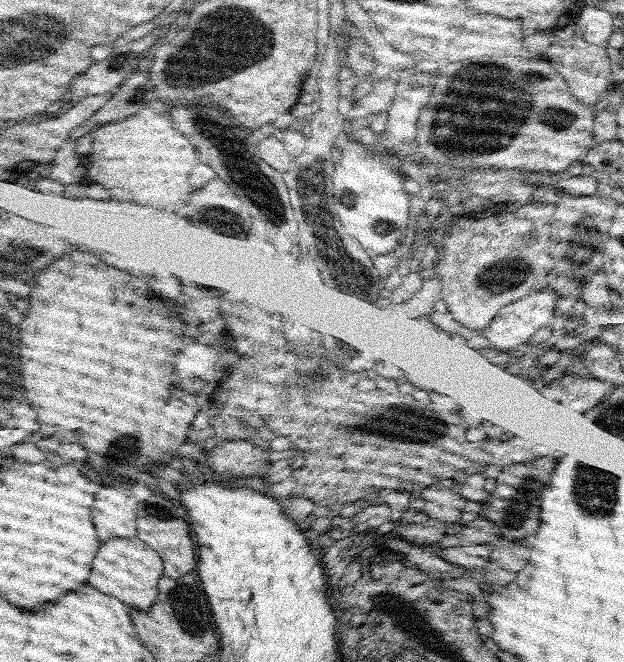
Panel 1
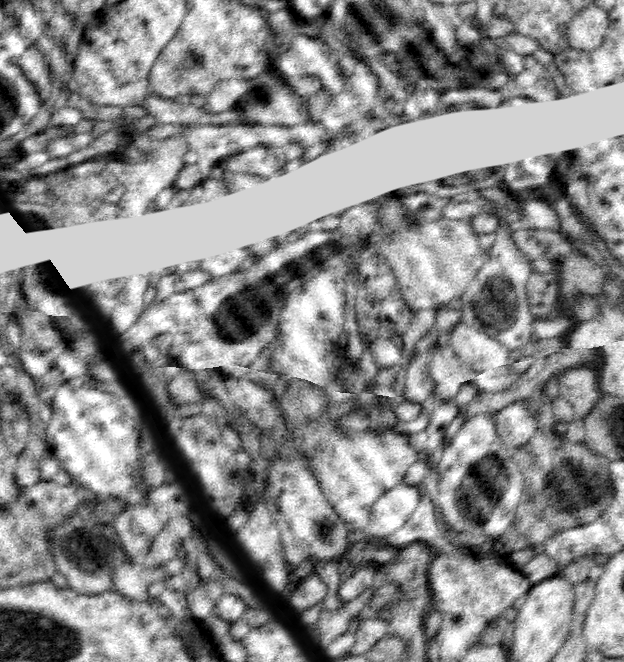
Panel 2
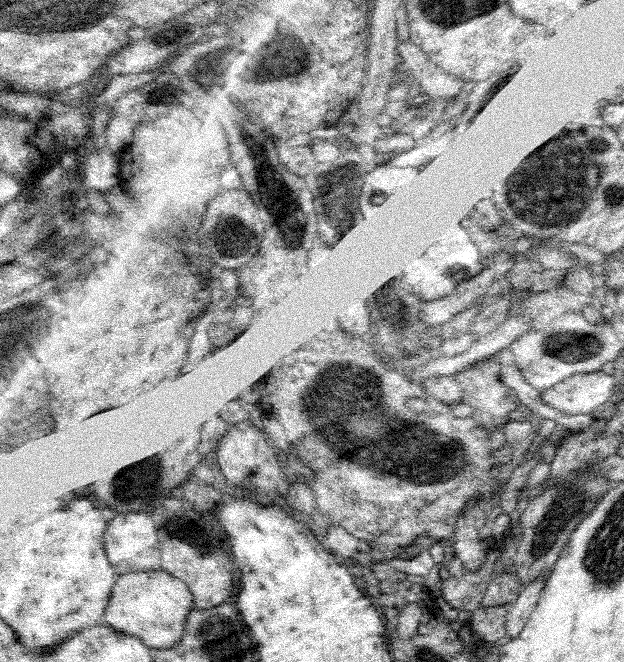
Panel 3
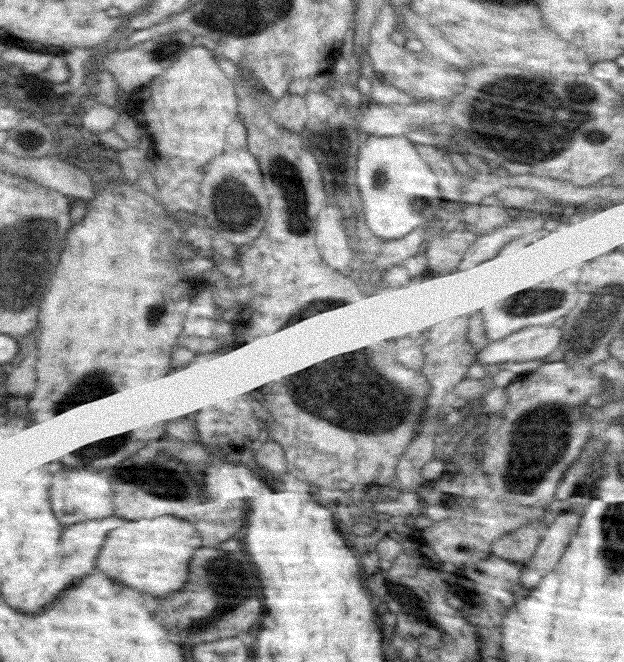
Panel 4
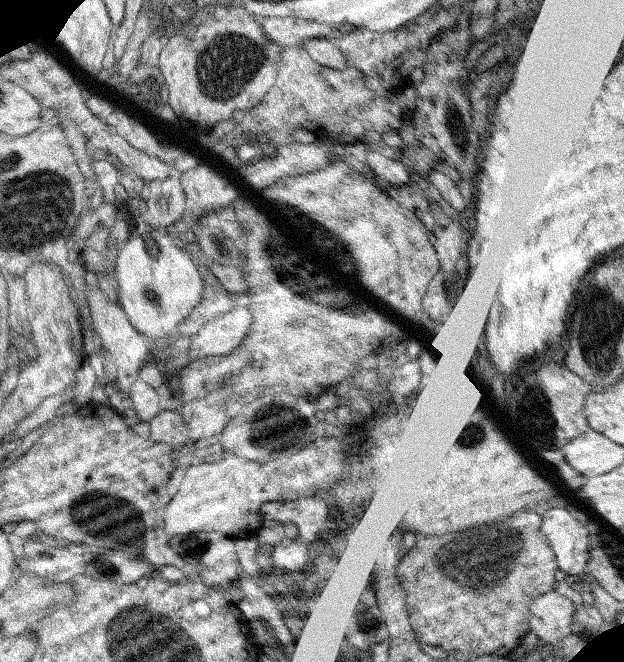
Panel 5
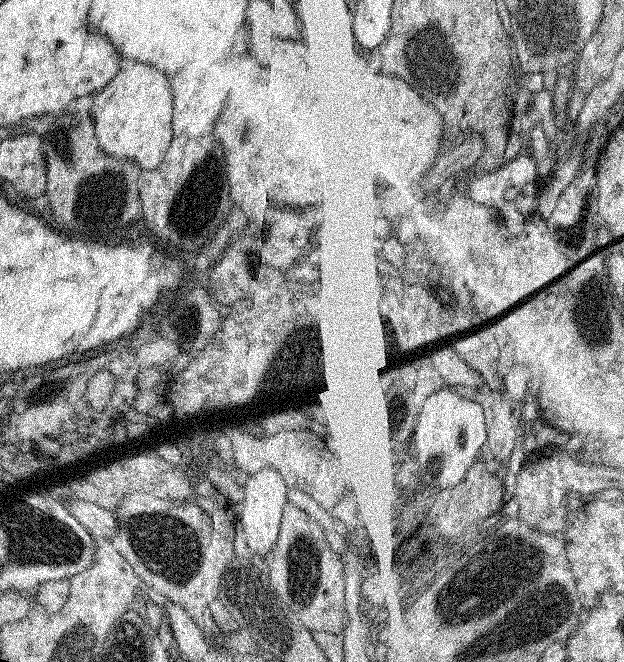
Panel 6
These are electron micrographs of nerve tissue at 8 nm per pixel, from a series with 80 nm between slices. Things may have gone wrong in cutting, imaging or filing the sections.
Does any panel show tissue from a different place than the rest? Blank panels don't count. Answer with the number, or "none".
2

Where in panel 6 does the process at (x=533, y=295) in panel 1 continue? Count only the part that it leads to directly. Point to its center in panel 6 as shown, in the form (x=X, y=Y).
(x=261, y=515)

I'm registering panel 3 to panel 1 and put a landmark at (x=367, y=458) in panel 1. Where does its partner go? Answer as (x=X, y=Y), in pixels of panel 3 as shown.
(x=393, y=497)

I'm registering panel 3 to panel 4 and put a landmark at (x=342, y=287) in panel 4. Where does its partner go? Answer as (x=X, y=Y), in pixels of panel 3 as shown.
(x=364, y=347)

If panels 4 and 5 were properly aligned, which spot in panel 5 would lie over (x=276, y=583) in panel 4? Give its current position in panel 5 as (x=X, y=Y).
(x=571, y=270)

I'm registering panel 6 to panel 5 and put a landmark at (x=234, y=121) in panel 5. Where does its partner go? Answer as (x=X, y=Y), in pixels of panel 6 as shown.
(x=186, y=504)

